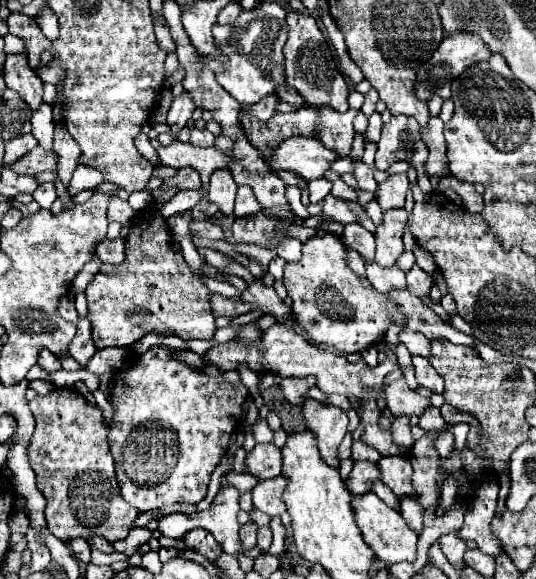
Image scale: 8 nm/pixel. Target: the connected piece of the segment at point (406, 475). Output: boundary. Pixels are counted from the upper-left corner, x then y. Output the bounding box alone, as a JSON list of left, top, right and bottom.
[376,456,416,498]

